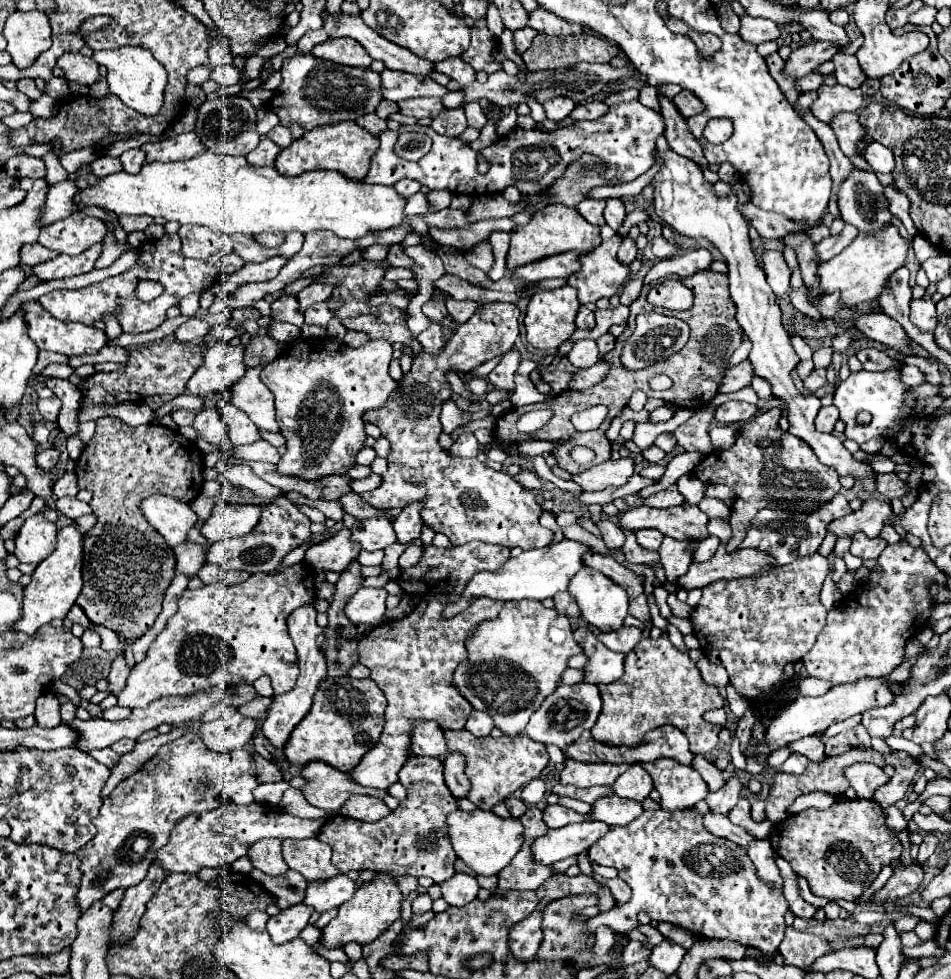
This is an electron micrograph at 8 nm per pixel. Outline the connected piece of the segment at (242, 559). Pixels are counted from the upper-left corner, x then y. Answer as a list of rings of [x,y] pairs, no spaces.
[[[280,496],[264,508],[262,518],[252,532],[248,532],[246,536],[240,536],[240,538],[214,542],[208,552],[208,562],[220,564],[220,566],[232,568],[232,570],[244,570],[248,574],[274,572],[288,552],[292,552],[296,546],[300,546],[304,540],[310,538],[310,534],[312,534],[310,524],[312,522],[306,514],[302,514],[288,498]]]

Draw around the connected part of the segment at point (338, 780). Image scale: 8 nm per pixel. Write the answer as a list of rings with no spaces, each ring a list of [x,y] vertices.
[[[310,762],[302,768],[302,776],[308,780],[306,788],[302,790],[308,804],[322,808],[322,810],[338,810],[350,794],[362,792],[376,798],[386,798],[388,790],[368,790],[358,782],[352,782],[350,772],[340,772],[324,762]]]

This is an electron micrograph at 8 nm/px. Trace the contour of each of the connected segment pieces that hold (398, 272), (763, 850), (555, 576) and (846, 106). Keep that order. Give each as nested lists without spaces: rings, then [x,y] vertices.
[[[390,267],[386,270],[385,279],[387,280],[402,280],[402,278],[414,278],[412,270],[404,270],[402,267]]]
[[[756,838],[748,844],[746,850],[758,870],[758,876],[764,878],[764,882],[774,882],[776,886],[782,888],[782,878],[780,878],[776,864],[774,864],[774,848],[770,846],[770,842]]]
[[[564,538],[558,544],[546,546],[546,548],[538,548],[538,550],[526,550],[522,552],[518,558],[510,558],[500,570],[496,572],[480,572],[476,574],[468,586],[462,592],[462,598],[448,606],[444,610],[446,616],[454,616],[458,612],[462,612],[464,608],[468,608],[470,600],[476,596],[488,596],[494,600],[544,600],[544,598],[554,598],[558,592],[564,592],[568,586],[568,580],[584,566],[582,558],[586,552],[590,552],[592,548],[576,542],[576,540],[568,540]]]
[[[820,86],[818,88],[818,100],[812,104],[812,114],[830,124],[832,118],[838,112],[856,112],[862,108],[862,90],[856,88],[846,88],[846,86]]]

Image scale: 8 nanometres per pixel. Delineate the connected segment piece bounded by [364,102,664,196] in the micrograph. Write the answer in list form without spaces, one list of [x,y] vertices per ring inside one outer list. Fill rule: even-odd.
[[[624,102],[610,106],[608,114],[596,122],[574,122],[572,126],[558,128],[554,132],[542,132],[542,130],[524,130],[514,128],[508,136],[500,138],[492,146],[482,150],[482,156],[488,160],[490,168],[486,174],[478,174],[478,154],[464,144],[458,138],[448,138],[442,134],[436,134],[430,126],[400,126],[398,130],[384,130],[382,134],[392,136],[380,136],[380,146],[376,154],[372,156],[368,176],[364,182],[368,184],[386,184],[392,186],[402,178],[418,180],[420,184],[438,190],[448,188],[454,194],[496,194],[502,192],[506,186],[516,186],[524,196],[538,194],[546,190],[556,178],[562,176],[564,168],[578,160],[582,154],[594,154],[602,158],[602,166],[606,168],[610,184],[622,184],[638,178],[654,164],[654,150],[656,140],[664,132],[664,120],[660,112],[640,104],[640,102]],[[400,132],[422,132],[432,138],[432,148],[426,156],[422,156],[418,162],[402,160],[394,154],[392,146],[396,144],[396,138]]]

